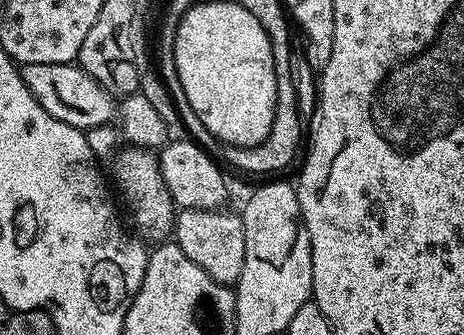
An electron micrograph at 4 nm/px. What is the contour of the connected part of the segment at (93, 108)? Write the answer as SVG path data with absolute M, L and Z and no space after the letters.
M29 64L22 67L21 73L25 88L33 92L33 100L37 100L37 104L41 104L41 108L45 108L49 116L73 128L86 132L98 126L106 127L107 121L116 117L116 99L77 64Z

